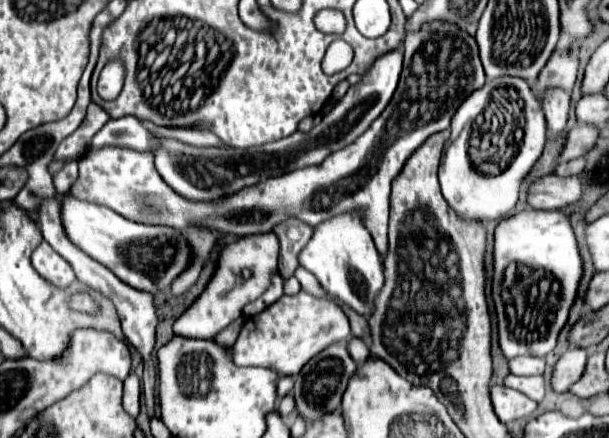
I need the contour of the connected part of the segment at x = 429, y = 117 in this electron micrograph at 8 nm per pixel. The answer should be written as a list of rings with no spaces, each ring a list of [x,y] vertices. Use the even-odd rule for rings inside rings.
[[[432,21],[406,35],[400,83],[382,117],[378,117],[378,121],[374,121],[374,125],[354,143],[346,145],[346,149],[330,153],[322,165],[296,169],[294,173],[246,187],[222,201],[220,207],[214,207],[210,203],[192,203],[174,193],[158,175],[152,151],[102,147],[82,155],[78,163],[80,177],[72,185],[70,195],[110,207],[130,221],[166,225],[178,231],[196,223],[238,237],[268,233],[280,219],[288,217],[298,217],[316,227],[330,217],[356,211],[374,237],[376,249],[384,255],[388,249],[390,181],[430,135],[450,127],[450,119],[462,101],[482,85],[484,69],[478,57],[476,39],[454,23]]]

